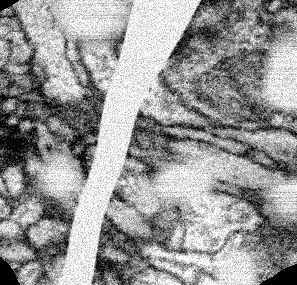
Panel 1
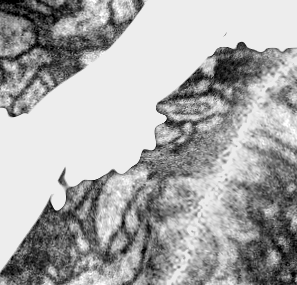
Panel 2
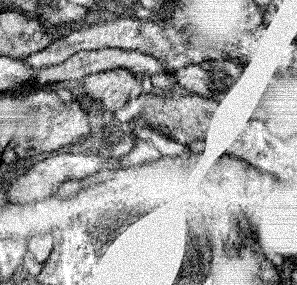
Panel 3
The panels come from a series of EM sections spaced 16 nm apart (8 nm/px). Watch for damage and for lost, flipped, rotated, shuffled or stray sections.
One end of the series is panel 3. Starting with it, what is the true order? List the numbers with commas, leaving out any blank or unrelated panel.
3, 1, 2

